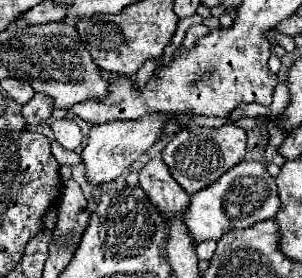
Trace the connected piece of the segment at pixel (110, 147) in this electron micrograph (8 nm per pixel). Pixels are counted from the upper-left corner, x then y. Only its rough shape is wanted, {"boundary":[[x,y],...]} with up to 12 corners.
{"boundary":[[175,116],[93,126],[81,152],[87,178],[119,178]]}

